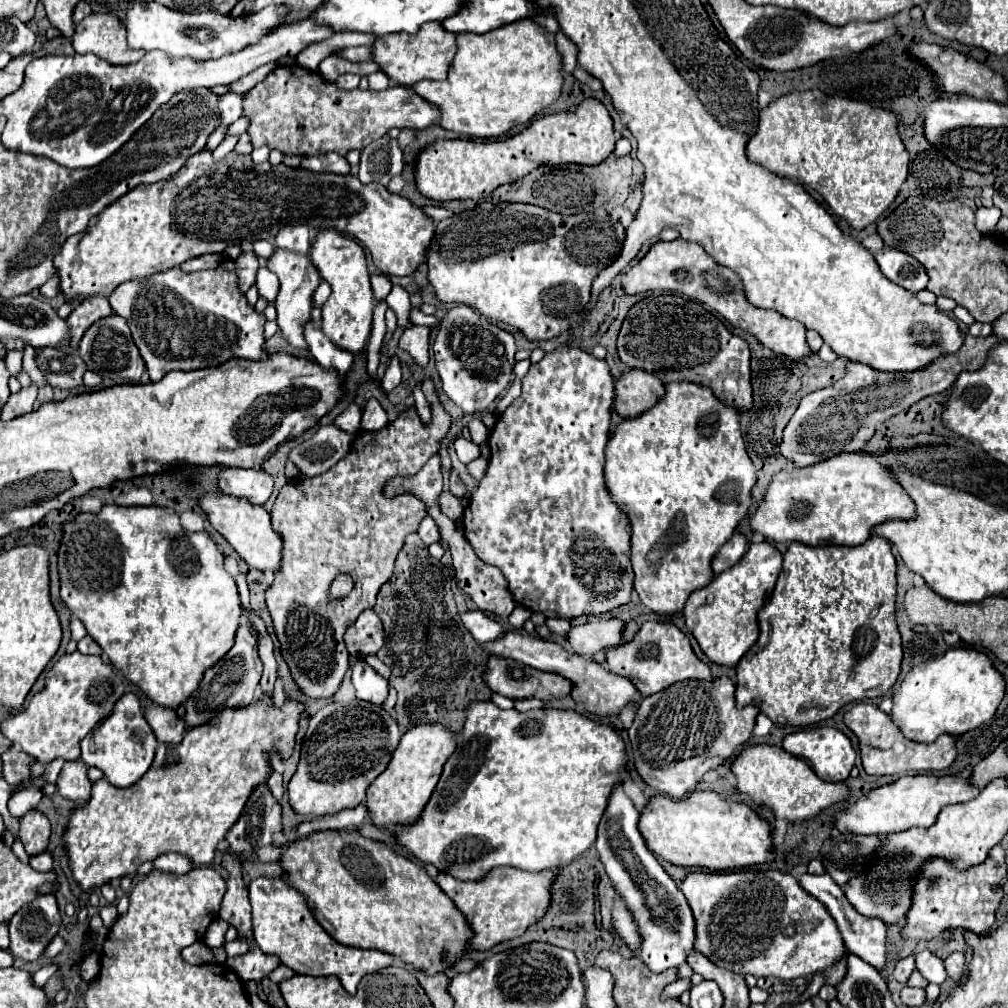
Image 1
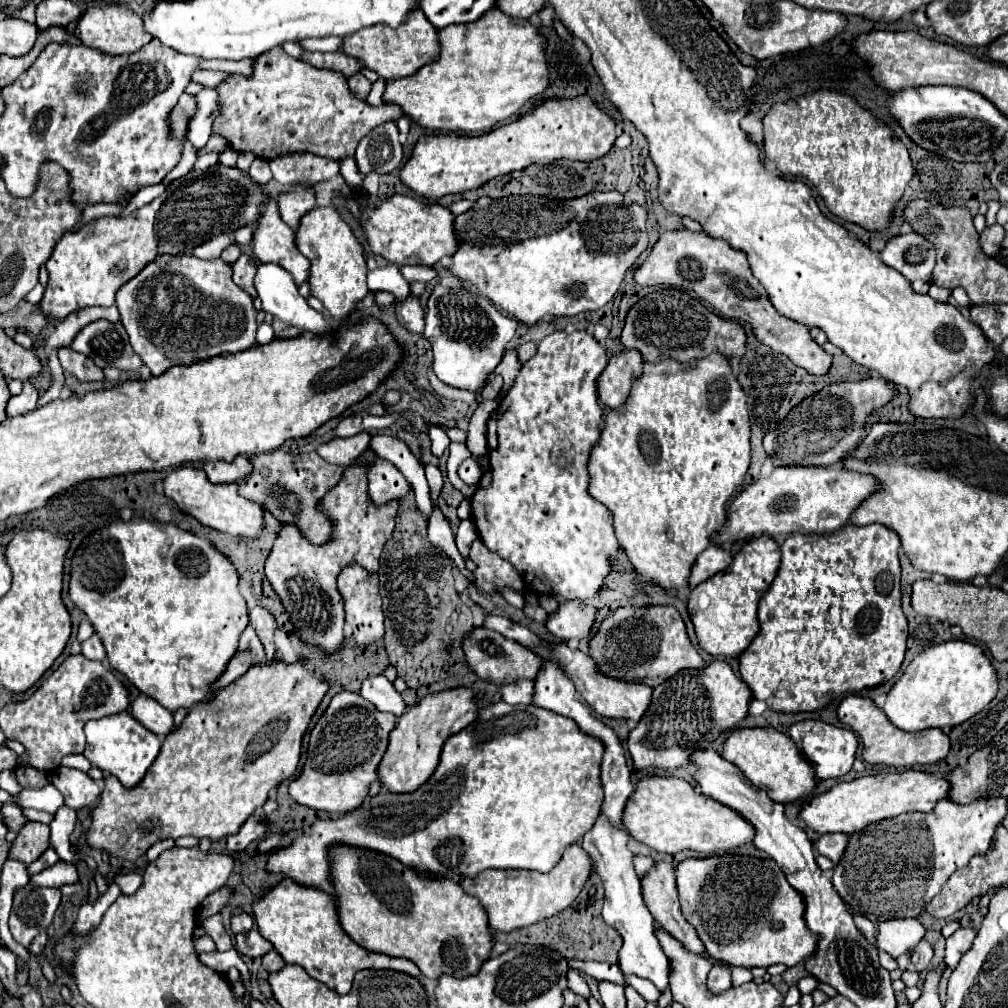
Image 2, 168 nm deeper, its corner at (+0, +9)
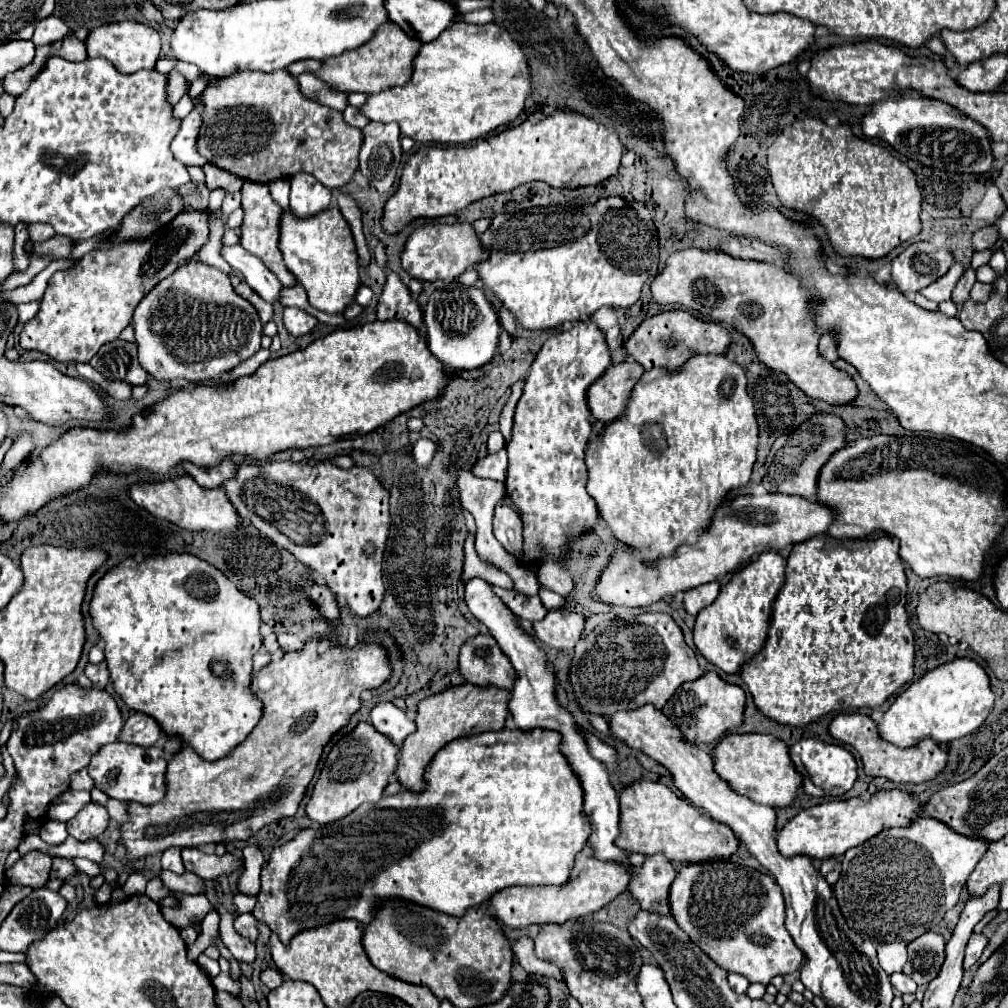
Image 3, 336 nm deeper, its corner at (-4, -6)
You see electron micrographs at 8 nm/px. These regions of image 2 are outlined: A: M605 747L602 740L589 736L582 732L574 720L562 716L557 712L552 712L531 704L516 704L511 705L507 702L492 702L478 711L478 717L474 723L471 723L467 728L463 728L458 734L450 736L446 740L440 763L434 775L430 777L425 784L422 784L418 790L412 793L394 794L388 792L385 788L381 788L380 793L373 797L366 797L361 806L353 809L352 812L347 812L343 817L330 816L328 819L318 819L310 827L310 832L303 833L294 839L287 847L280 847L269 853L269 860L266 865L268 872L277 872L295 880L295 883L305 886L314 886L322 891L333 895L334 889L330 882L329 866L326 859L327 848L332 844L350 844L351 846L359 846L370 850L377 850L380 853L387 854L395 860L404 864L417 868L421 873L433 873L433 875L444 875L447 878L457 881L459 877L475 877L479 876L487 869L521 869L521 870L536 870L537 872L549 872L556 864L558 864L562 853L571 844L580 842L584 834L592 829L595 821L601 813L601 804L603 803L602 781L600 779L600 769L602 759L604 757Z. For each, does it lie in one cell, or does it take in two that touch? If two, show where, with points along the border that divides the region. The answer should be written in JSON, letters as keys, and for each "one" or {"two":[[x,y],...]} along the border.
{"A":"one"}

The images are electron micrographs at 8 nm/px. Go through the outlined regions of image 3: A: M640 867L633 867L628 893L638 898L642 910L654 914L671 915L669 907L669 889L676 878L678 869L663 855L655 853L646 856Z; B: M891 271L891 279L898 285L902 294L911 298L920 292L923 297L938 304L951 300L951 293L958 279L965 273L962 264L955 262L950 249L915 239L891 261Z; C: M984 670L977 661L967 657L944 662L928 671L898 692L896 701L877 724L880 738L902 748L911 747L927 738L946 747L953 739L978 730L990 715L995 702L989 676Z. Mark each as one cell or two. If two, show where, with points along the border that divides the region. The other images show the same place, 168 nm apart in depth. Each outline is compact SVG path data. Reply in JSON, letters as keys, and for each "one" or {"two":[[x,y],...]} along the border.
{"A":"one","B":{"two":[[954,261],[945,273],[918,291]]},"C":"one"}

